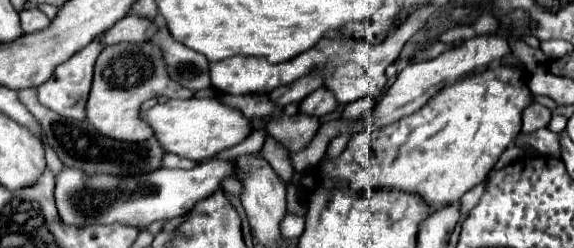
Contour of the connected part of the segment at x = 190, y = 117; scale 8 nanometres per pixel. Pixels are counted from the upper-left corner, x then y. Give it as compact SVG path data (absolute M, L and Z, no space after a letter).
M194 97L188 101L170 99L140 113L140 117L154 129L158 141L168 153L182 155L196 163L216 157L218 153L242 143L252 133L252 121L216 97Z

